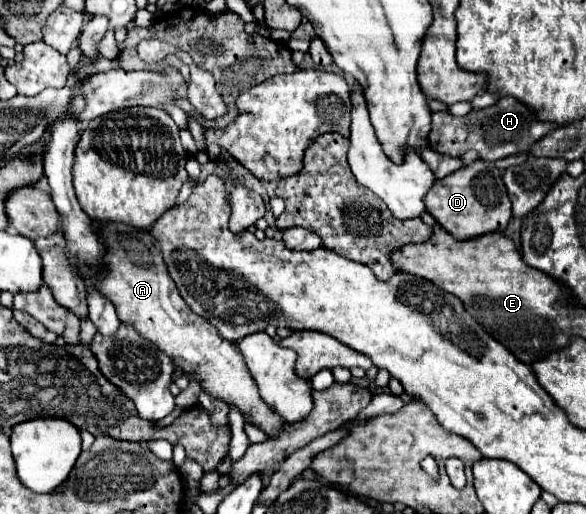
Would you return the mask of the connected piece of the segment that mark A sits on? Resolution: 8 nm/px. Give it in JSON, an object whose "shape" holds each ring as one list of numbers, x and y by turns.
{"shape":[[124,224,102,226,102,238,106,238,110,244,110,250,106,254,108,270,102,274,100,286,102,294,114,302,118,318,126,324,134,324,134,328,146,340,152,340,160,350,164,350,176,362,176,366,184,368,186,374,194,372,202,390,226,404,238,406,242,414,250,414,254,424,274,438,274,434,278,434,278,430,284,426,282,418,278,418,278,414,274,414,262,402,258,388,246,370,244,358,234,350,232,342,218,338,218,330,214,330,210,322,196,316,186,306,180,292,176,290,174,280,168,274,156,238,150,232,140,232]]}

